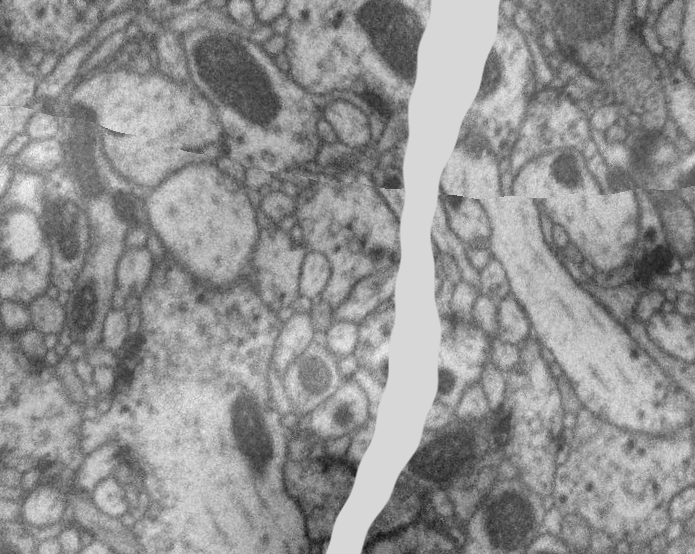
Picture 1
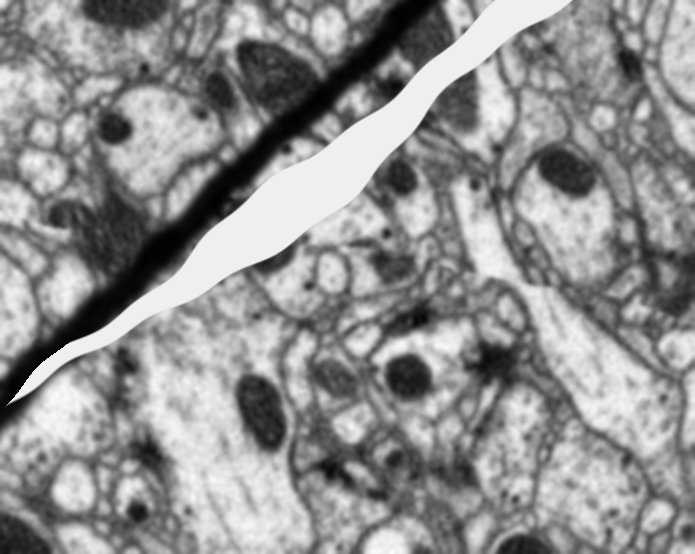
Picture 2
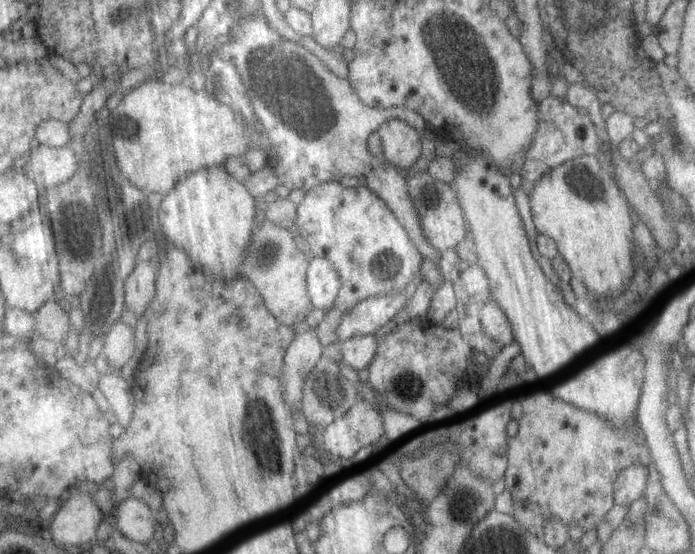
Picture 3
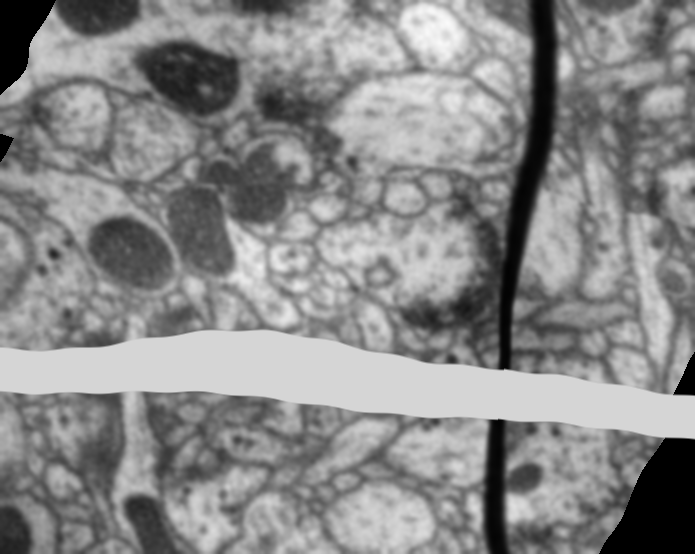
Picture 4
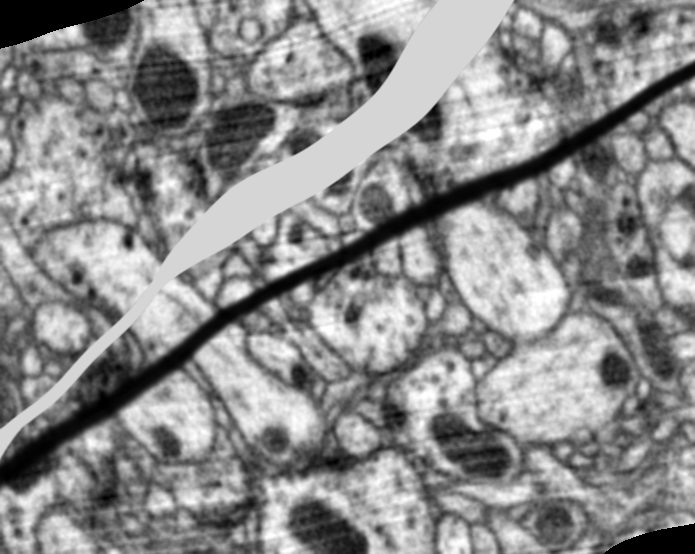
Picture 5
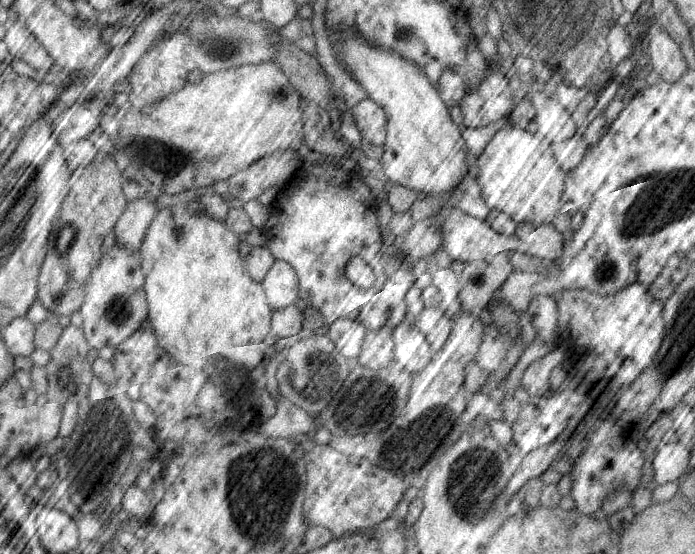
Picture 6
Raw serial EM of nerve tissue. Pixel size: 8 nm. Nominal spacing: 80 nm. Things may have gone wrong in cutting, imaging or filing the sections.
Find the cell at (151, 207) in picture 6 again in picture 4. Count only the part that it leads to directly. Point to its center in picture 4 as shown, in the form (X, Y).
(494, 75)

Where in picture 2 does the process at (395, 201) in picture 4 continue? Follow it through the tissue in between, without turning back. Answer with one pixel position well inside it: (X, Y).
(333, 275)

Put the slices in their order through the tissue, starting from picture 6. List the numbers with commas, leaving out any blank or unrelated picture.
6, 4, 5, 1, 3, 2

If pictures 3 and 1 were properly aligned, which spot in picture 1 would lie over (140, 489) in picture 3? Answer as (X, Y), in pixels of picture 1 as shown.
(120, 468)

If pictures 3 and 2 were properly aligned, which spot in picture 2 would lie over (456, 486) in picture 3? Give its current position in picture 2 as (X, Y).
(479, 505)

